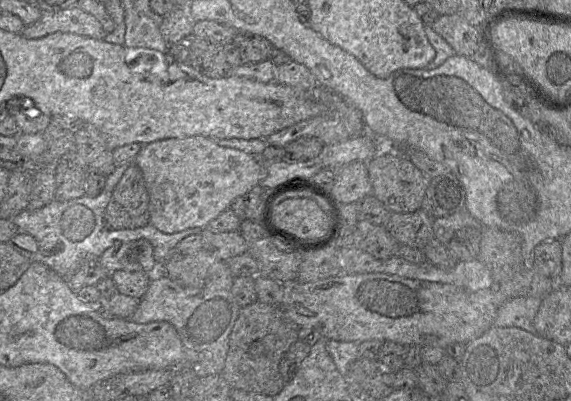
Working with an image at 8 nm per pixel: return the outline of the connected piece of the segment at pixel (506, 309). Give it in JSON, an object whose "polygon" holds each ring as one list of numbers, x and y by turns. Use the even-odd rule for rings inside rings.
{"polygon":[[519,295,508,299,497,311,495,327,516,327,537,334,534,318,544,297]]}

